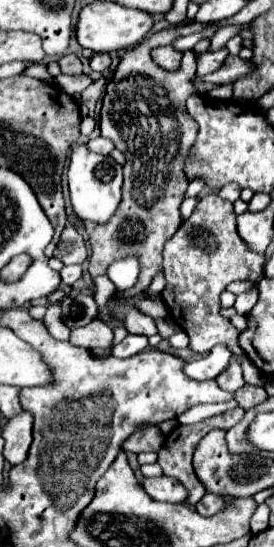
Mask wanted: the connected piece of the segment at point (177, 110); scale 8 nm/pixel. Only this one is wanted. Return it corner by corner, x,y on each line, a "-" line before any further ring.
192,21
186,25
166,27
152,33
148,39
128,49
120,59
100,111
100,135
112,139
114,147
124,153
124,185
122,203
108,225
86,223
90,241
90,275
106,275
108,267
124,257
136,257
140,275
132,289
116,291
116,299
128,299
148,289
154,273
162,267
162,247
180,227
180,203
184,199
188,179
184,177
184,157
196,139
196,121
188,115
184,101
196,93
194,85
182,85
182,77
172,77
150,59
150,49
174,41
180,35
190,35
208,24

